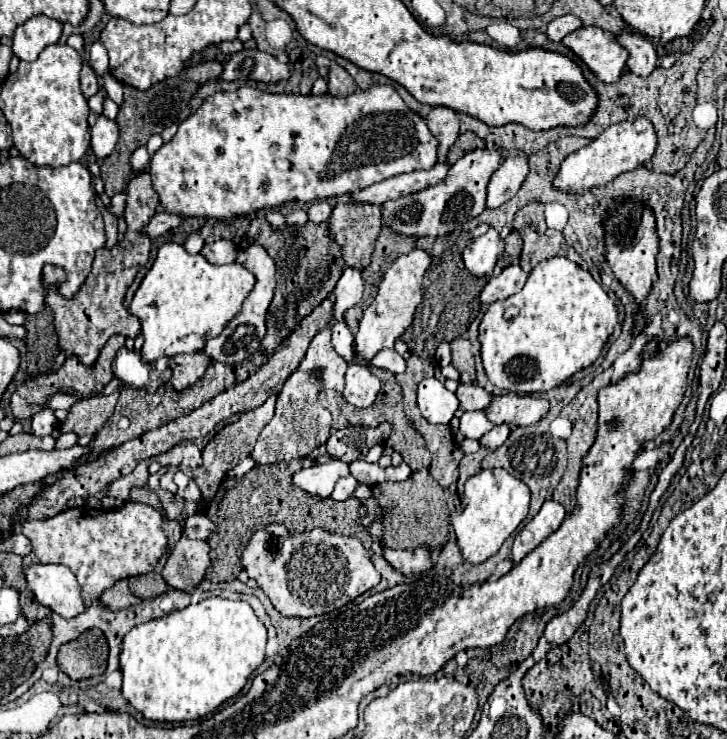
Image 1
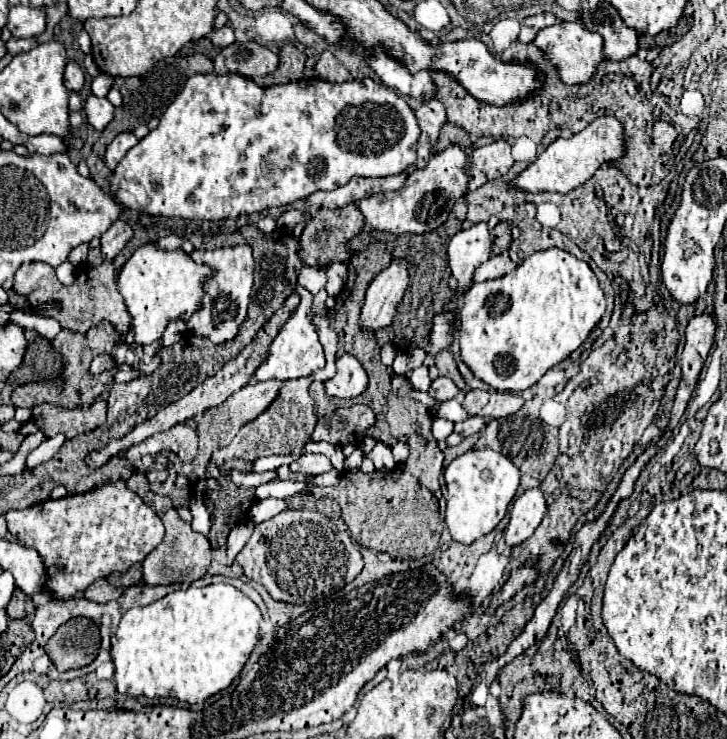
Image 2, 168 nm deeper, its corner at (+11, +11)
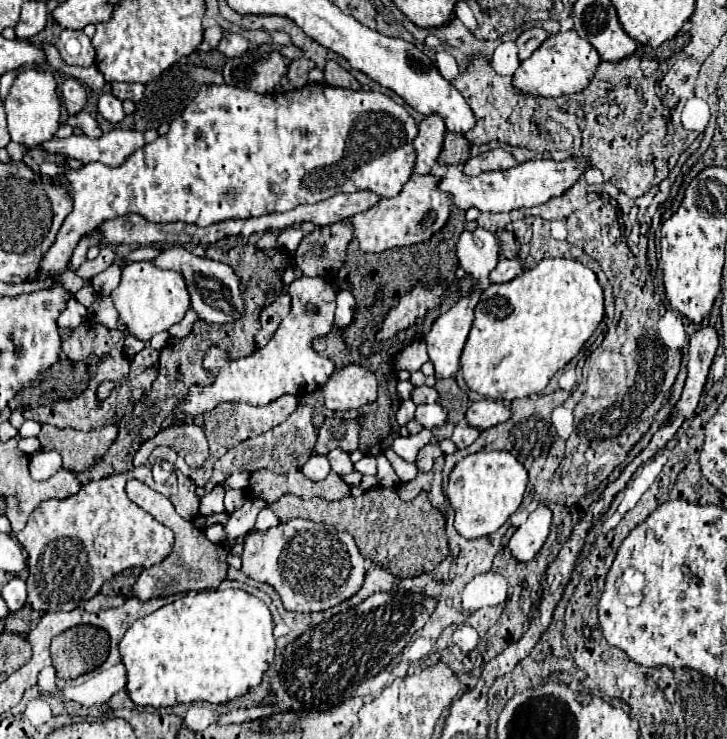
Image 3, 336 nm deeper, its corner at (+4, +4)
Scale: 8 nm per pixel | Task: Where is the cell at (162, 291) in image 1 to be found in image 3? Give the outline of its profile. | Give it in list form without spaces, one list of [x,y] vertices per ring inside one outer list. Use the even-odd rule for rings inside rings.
[[[150,261],[126,265],[122,269],[122,281],[110,293],[110,299],[118,311],[118,321],[122,321],[126,331],[140,341],[150,341],[152,335],[168,331],[174,323],[180,323],[190,309],[190,297],[182,275],[178,271],[158,269]]]

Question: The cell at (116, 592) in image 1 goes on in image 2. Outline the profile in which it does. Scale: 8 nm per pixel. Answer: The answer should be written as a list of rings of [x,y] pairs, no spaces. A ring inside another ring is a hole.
[[[101,578],[101,580],[93,582],[93,584],[91,584],[83,594],[85,594],[85,598],[87,598],[87,600],[91,600],[91,602],[107,604],[109,600],[117,600],[117,598],[123,594],[123,590],[121,590],[121,588],[111,586],[105,578]]]

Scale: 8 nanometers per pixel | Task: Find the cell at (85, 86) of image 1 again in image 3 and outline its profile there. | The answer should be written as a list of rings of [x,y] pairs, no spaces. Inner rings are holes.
[[[72,77],[62,83],[60,97],[62,97],[62,103],[70,115],[78,115],[86,105],[86,89],[80,81],[76,81]]]

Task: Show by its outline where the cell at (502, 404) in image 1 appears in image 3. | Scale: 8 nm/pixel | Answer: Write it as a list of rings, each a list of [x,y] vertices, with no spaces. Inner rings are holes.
[[[480,399],[472,403],[470,409],[466,411],[466,423],[480,431],[504,423],[508,419],[510,419],[510,409],[502,401],[494,399]]]

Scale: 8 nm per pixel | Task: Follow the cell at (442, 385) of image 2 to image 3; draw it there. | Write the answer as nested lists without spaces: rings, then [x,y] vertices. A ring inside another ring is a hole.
[[[414,387],[414,391],[410,393],[410,399],[420,405],[420,403],[436,403],[438,401],[438,391],[434,387]]]

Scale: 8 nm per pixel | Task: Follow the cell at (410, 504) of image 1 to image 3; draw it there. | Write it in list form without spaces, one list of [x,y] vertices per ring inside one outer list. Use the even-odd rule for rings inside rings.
[[[376,487],[372,493],[366,491],[362,497],[350,495],[340,501],[324,501],[318,497],[304,501],[294,495],[284,495],[272,503],[270,509],[282,523],[300,517],[350,533],[364,557],[372,559],[376,565],[388,569],[396,577],[416,577],[428,573],[450,555],[444,533],[444,515],[432,507],[426,493],[420,493],[408,503],[404,503],[394,489],[384,487]]]

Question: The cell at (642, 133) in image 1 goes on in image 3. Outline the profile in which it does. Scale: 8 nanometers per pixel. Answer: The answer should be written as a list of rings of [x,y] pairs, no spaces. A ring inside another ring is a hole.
[[[584,159],[526,161],[526,163],[520,163],[506,171],[484,171],[478,177],[468,177],[462,173],[460,167],[448,165],[446,173],[440,177],[440,191],[450,193],[452,203],[458,209],[466,211],[470,207],[476,207],[480,211],[500,213],[500,211],[512,211],[512,209],[520,209],[520,207],[542,205],[548,199],[562,195],[566,189],[570,189],[574,185],[574,181],[578,181],[578,177],[584,173],[586,167],[588,165]],[[576,165],[580,165],[582,171],[576,169]]]

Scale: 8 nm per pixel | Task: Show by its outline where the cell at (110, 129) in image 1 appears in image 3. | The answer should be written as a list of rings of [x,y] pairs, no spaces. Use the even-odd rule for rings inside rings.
[[[104,93],[98,101],[98,111],[102,113],[102,117],[110,123],[120,123],[124,119],[124,111],[122,111],[122,101],[118,97],[114,97],[112,93]]]

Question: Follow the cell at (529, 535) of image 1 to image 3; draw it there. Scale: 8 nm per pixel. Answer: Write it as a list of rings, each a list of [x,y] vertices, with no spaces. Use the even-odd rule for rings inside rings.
[[[538,505],[528,515],[526,523],[522,523],[510,537],[508,549],[510,549],[512,557],[520,563],[534,559],[538,555],[538,551],[542,549],[544,541],[548,539],[550,525],[552,525],[552,511],[546,505]]]

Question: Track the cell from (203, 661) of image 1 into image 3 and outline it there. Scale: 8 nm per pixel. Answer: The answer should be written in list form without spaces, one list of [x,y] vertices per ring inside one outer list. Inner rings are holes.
[[[216,589],[216,591],[186,593],[184,597],[176,599],[174,603],[164,605],[164,607],[156,609],[154,613],[150,613],[150,615],[146,615],[146,617],[138,619],[138,621],[126,631],[126,635],[122,637],[122,641],[120,641],[120,655],[122,655],[122,661],[124,661],[126,671],[128,671],[126,691],[128,691],[130,699],[132,699],[136,705],[150,705],[150,707],[156,707],[156,709],[158,709],[158,707],[172,707],[172,705],[180,705],[180,703],[188,705],[188,703],[194,703],[194,701],[206,701],[206,703],[224,705],[224,703],[228,703],[228,701],[234,701],[234,699],[238,699],[238,697],[244,697],[250,689],[254,689],[254,687],[260,685],[264,673],[268,671],[270,663],[274,661],[276,641],[274,641],[274,635],[272,635],[272,627],[274,627],[274,623],[272,623],[272,615],[270,615],[268,605],[266,605],[262,599],[250,595],[250,593],[246,593],[246,591],[242,591],[242,589],[224,589],[224,591]]]

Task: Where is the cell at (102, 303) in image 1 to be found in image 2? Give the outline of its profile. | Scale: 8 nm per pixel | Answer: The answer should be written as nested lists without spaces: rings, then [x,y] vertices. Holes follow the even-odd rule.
[[[29,262],[29,264],[23,264],[15,272],[13,290],[27,292],[27,298],[29,298],[35,314],[55,318],[61,324],[61,328],[71,330],[71,332],[87,332],[89,328],[97,326],[103,320],[111,322],[113,328],[123,336],[131,328],[131,316],[125,308],[123,296],[117,290],[117,284],[115,284],[113,262],[103,262],[101,266],[89,266],[89,264],[79,266],[75,270],[75,282],[71,286],[63,286],[57,280],[53,266],[43,264],[43,262]],[[43,304],[55,304],[55,308],[41,310]]]

